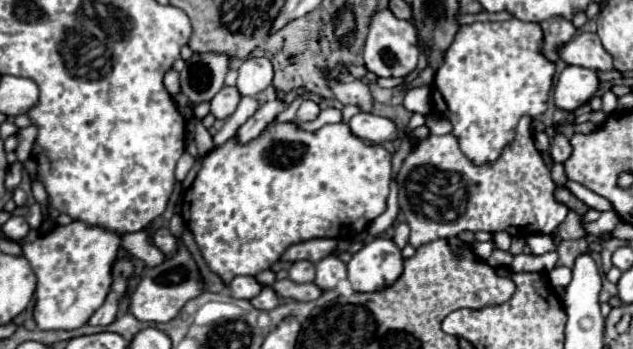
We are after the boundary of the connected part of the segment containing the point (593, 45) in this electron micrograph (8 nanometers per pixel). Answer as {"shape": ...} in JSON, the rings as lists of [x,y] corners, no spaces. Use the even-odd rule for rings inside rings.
{"shape":[[[589,32],[577,34],[565,46],[557,46],[557,52],[565,64],[591,68],[597,72],[599,70],[613,70],[613,60],[603,50],[597,34],[589,34]]]}

